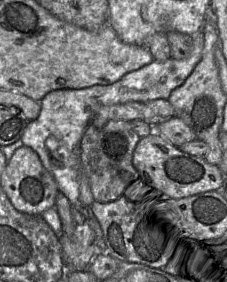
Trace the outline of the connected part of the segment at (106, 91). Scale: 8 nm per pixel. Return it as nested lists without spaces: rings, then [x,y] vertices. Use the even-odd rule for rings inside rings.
[[[198,31],[190,36],[193,40],[193,47],[190,55],[184,59],[177,60],[171,57],[163,62],[153,60],[147,65],[125,74],[120,80],[112,84],[93,85],[81,89],[57,89],[47,93],[42,100],[39,101],[41,105],[39,116],[35,120],[28,122],[20,140],[24,146],[32,148],[39,155],[44,168],[55,178],[59,192],[67,197],[72,206],[82,206],[79,199],[80,141],[94,115],[103,106],[121,104],[129,101],[146,103],[155,99],[168,99],[170,93],[185,82],[195,66],[201,60],[204,46],[203,31]],[[49,137],[53,137],[58,142],[58,149],[54,152],[51,152],[46,147],[46,140]]]

